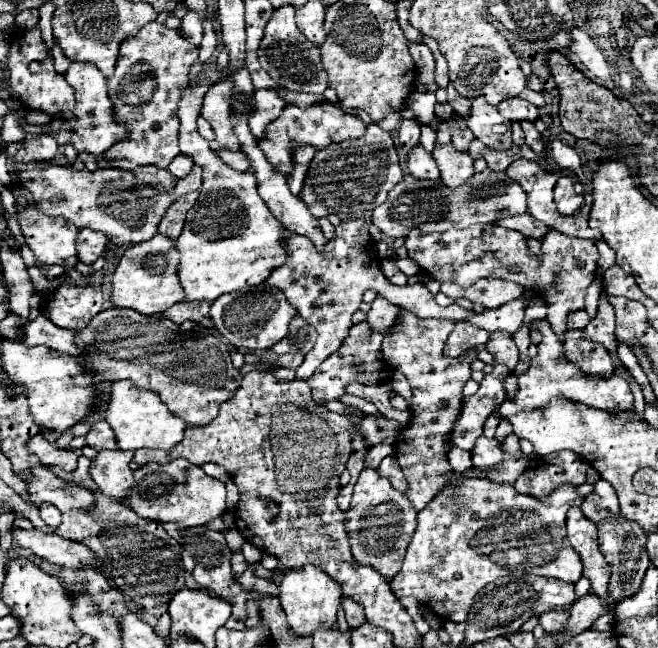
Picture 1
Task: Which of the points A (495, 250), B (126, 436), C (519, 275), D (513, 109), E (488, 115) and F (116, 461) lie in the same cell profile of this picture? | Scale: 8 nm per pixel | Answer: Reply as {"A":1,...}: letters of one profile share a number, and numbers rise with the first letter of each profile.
{"A":1,"B":2,"C":1,"D":3,"E":4,"F":5}

